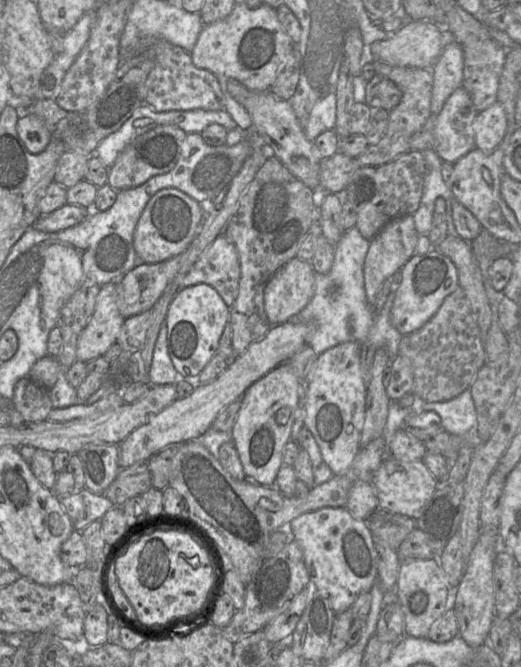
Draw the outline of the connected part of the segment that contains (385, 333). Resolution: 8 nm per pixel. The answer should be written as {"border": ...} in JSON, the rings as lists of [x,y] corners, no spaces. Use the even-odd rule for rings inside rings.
{"border":[[[357,227],[346,230],[335,244],[334,262],[331,270],[327,274],[315,274],[315,292],[312,299],[302,311],[288,321],[314,324],[314,331],[308,337],[307,344],[313,348],[317,355],[349,341],[356,341],[361,346],[375,346],[376,350],[384,348],[391,359],[399,354],[399,343],[403,335],[391,324],[391,310],[396,292],[390,291],[380,313],[373,312],[373,308],[366,298],[364,263],[370,243],[371,240],[364,238]],[[350,316],[354,317],[352,329],[348,325]]]}

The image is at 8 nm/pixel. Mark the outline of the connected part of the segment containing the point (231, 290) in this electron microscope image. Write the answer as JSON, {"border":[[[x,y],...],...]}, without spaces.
{"border":[[[219,235],[198,257],[185,275],[181,288],[196,284],[209,284],[231,307],[239,290],[240,261],[234,244],[224,235]]]}

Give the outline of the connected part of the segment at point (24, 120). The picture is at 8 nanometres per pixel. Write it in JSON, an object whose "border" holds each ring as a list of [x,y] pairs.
{"border":[[[21,113],[16,130],[25,147],[32,154],[42,152],[53,140],[44,121],[35,114]]]}

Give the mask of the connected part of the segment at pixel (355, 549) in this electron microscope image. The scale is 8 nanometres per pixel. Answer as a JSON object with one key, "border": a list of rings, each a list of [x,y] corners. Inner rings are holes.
{"border":[[[323,507],[296,517],[289,531],[303,551],[310,585],[328,598],[335,614],[349,610],[360,594],[369,592],[378,579],[378,554],[375,538],[365,520],[355,518],[346,507]]]}

